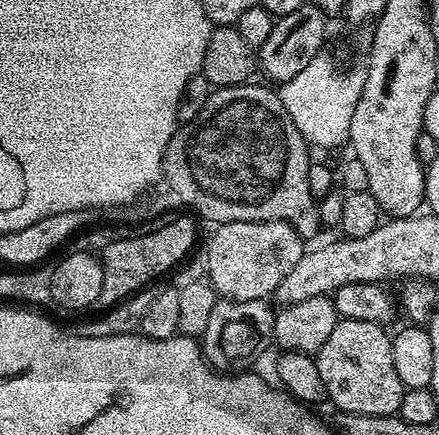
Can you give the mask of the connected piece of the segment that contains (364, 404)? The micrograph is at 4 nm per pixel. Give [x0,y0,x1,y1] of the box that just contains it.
[315,320,407,416]

